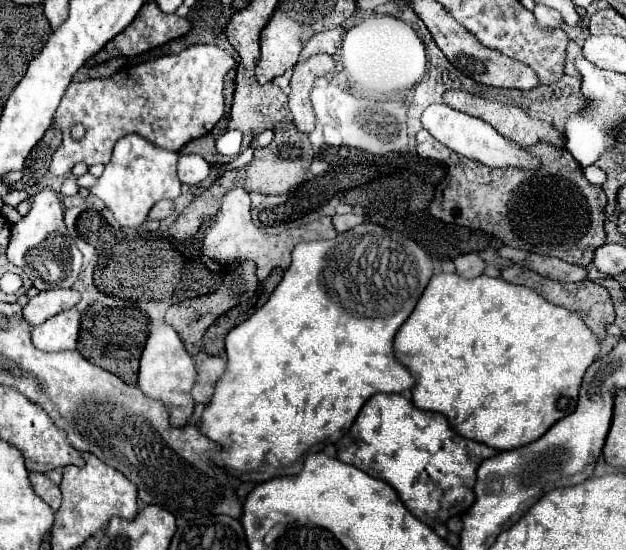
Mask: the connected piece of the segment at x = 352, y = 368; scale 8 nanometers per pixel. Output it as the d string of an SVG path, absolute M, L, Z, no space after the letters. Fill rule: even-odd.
M345 231L343 237L337 235L329 241L299 243L293 251L291 267L285 271L269 301L247 321L233 327L225 337L227 369L219 379L219 385L215 385L211 405L205 407L201 415L201 431L221 447L219 453L211 453L211 461L241 481L257 479L255 483L261 483L273 479L277 469L293 465L313 445L327 439L333 441L347 431L371 395L403 393L415 383L411 381L411 373L393 357L393 337L415 309L427 285L419 285L419 289L403 301L403 309L399 309L399 313L379 317L379 321L367 321L367 317L359 317L359 321L355 321L355 317L351 317L351 313L343 313L343 309L339 309L339 305L323 293L323 285L319 285L323 257L331 253L331 245L339 245L339 241L347 241L347 237L351 237L351 231Z

